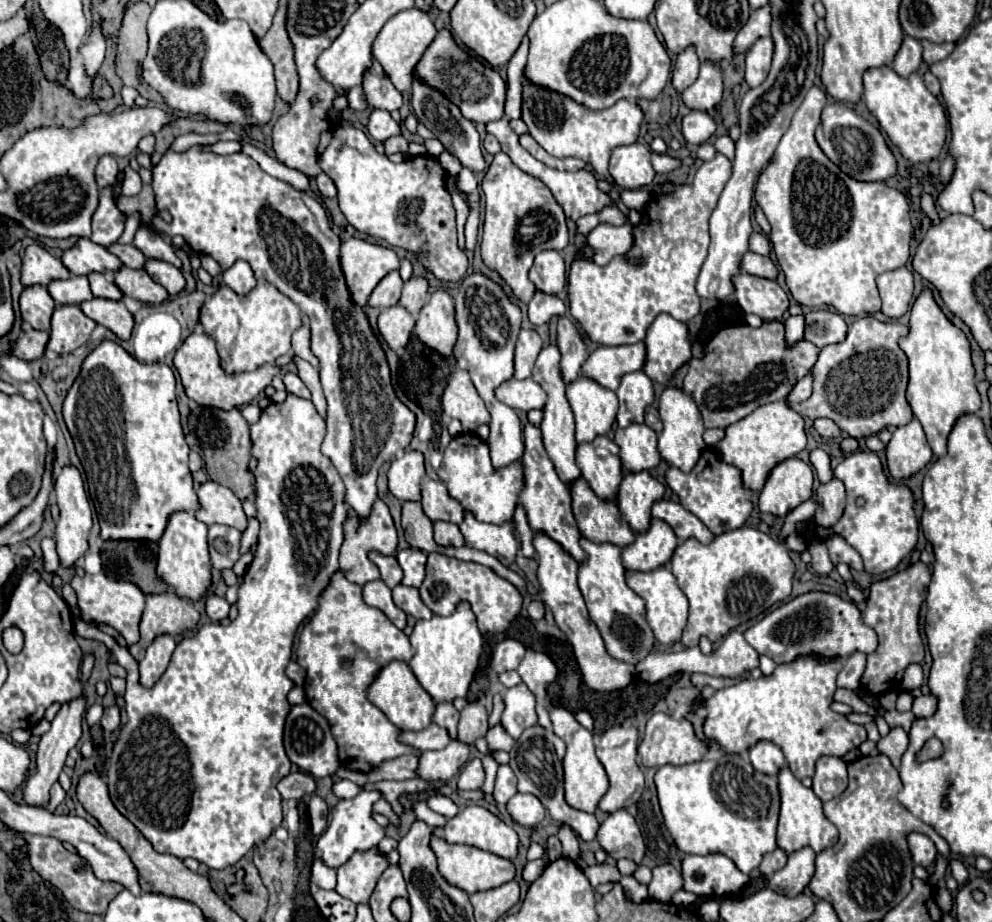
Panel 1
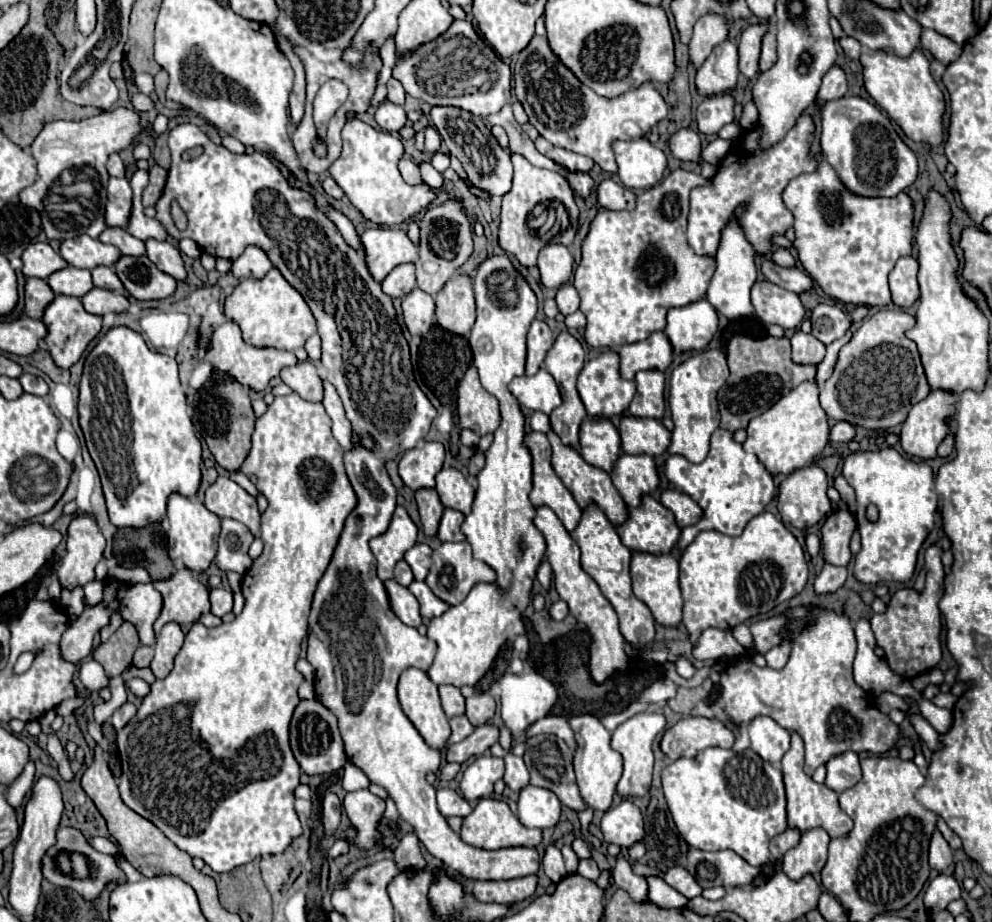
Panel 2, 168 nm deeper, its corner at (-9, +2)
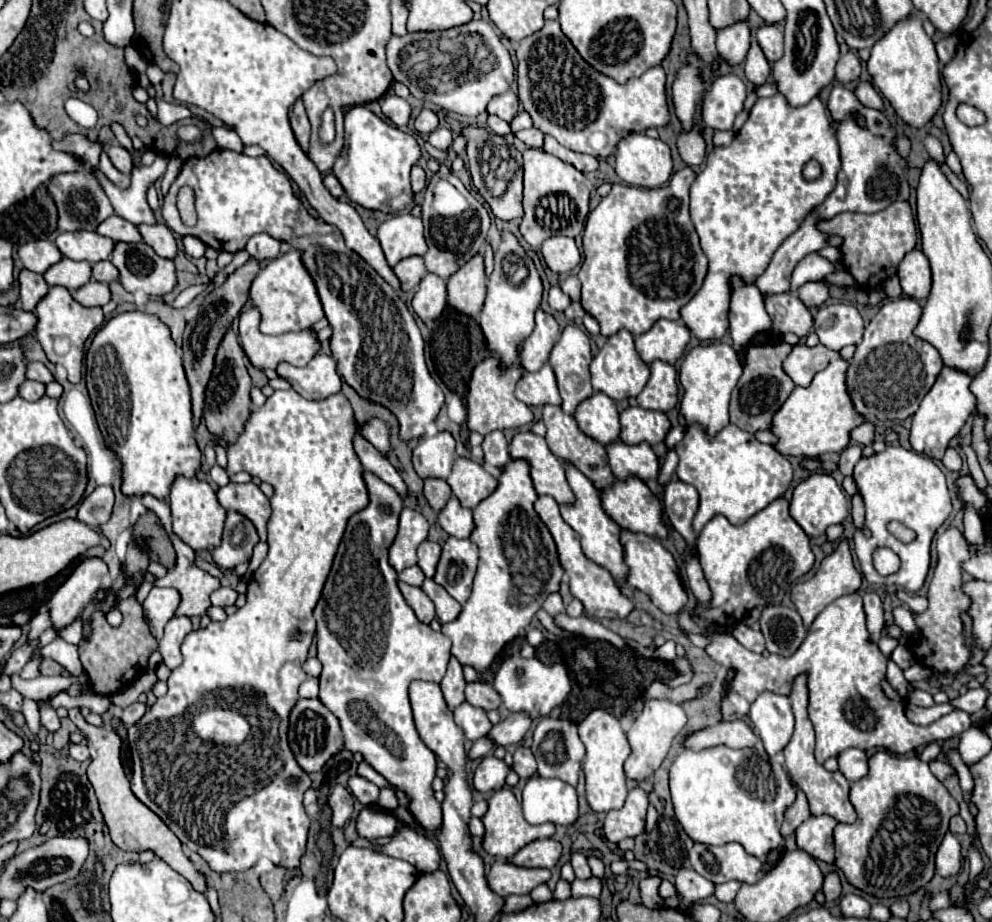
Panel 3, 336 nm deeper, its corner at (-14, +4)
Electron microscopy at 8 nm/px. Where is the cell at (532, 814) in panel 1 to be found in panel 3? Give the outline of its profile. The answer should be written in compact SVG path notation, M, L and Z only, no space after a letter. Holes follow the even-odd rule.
M536 773L522 791L522 809L530 825L572 825L578 819L576 787L560 779L544 779Z

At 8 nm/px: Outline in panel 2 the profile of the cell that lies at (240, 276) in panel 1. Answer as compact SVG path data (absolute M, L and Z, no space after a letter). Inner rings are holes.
M247 247L243 251L243 255L239 259L233 261L233 267L231 267L231 273L237 277L237 279L261 279L265 277L265 273L269 273L271 269L271 261L267 259L265 251L261 251L259 247Z

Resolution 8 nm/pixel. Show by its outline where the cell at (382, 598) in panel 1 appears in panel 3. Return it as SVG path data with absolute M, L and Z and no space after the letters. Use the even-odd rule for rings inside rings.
M398 581L398 587L406 599L406 603L414 609L416 617L422 621L422 623L430 623L434 617L436 617L436 611L434 611L434 603L430 601L430 597L420 589L420 587L412 587L412 585L406 585L402 581Z

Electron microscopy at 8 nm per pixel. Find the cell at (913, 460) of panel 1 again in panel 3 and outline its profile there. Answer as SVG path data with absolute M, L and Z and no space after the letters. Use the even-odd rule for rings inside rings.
M942 367L936 383L922 399L918 411L912 417L912 429L910 429L910 445L916 453L928 455L932 459L942 459L948 443L952 437L958 435L966 419L976 411L976 399L970 391L972 375L954 367Z

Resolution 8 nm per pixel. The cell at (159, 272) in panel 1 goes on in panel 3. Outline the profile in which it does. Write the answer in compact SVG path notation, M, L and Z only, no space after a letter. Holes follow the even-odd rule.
M154 223L154 225L138 225L138 231L142 235L142 239L160 255L166 259L174 259L176 257L176 239L172 235L172 229L164 223Z

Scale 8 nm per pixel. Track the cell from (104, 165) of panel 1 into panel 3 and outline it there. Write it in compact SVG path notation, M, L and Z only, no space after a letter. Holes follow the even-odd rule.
M112 145L112 147L106 149L106 153L108 153L110 161L114 163L114 167L116 167L120 173L130 175L130 171L132 171L132 157L130 157L130 153L128 153L124 147Z

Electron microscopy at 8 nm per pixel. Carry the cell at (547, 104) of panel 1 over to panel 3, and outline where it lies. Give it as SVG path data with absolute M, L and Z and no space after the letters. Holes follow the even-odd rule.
M546 21L546 25L522 39L516 45L516 77L518 77L518 97L526 109L526 113L532 117L534 127L538 127L542 133L548 133L556 137L556 141L572 151L588 153L598 159L606 159L614 149L616 143L632 133L632 131L646 131L648 127L664 127L670 119L668 103L666 103L666 91L664 91L664 69L660 65L648 69L642 77L628 79L624 85L616 83L608 75L602 75L594 71L574 49L570 39L562 33L558 21Z

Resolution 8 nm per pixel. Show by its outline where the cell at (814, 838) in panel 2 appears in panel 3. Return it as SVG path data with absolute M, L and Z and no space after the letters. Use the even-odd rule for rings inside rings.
M810 815L806 823L802 823L796 831L796 843L808 855L822 859L826 863L834 863L834 839L832 831L836 827L836 819L830 815Z

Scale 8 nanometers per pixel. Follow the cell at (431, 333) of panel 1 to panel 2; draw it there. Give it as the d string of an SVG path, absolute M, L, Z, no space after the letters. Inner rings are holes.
M469 275L453 277L435 295L437 325L453 335L467 337L475 323L475 297Z

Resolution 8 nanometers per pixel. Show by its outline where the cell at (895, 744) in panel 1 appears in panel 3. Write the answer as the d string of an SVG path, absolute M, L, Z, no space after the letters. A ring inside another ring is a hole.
M934 761L934 763L930 763L930 769L932 769L932 773L940 779L940 781L944 781L946 777L950 777L950 775L954 775L954 767L952 765L948 765L948 763L944 763L944 761Z

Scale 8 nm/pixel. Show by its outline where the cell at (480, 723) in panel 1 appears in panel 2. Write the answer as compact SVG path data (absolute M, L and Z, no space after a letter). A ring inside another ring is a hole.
M475 693L467 699L467 713L473 727L485 725L495 715L495 699L489 693Z

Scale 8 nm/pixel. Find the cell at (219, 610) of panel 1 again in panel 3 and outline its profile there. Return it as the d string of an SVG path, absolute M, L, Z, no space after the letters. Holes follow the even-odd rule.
M220 587L212 593L212 605L218 605L218 607L228 607L228 605L234 605L236 603L236 597L238 593L232 589L232 587Z

